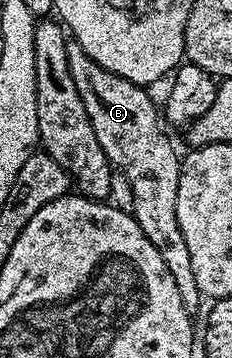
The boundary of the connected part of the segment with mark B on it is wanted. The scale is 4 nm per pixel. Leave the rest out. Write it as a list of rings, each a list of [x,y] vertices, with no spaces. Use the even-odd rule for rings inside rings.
[[[68,42],[68,67],[72,69],[72,81],[76,81],[76,91],[80,93],[80,101],[84,101],[84,109],[88,109],[88,117],[92,121],[92,129],[96,129],[96,141],[100,141],[100,149],[108,157],[111,168],[123,171],[128,177],[128,185],[132,185],[134,198],[133,217],[144,229],[148,241],[156,245],[156,253],[168,265],[168,273],[172,273],[172,281],[176,281],[176,289],[180,289],[180,297],[187,309],[194,309],[204,299],[196,285],[196,273],[192,273],[192,256],[188,253],[188,241],[184,241],[184,233],[180,233],[180,221],[176,217],[176,189],[180,189],[180,173],[182,165],[180,154],[170,144],[168,136],[162,132],[163,120],[160,118],[160,107],[150,100],[150,95],[141,83],[133,83],[116,73],[110,73],[92,59],[79,43]]]

